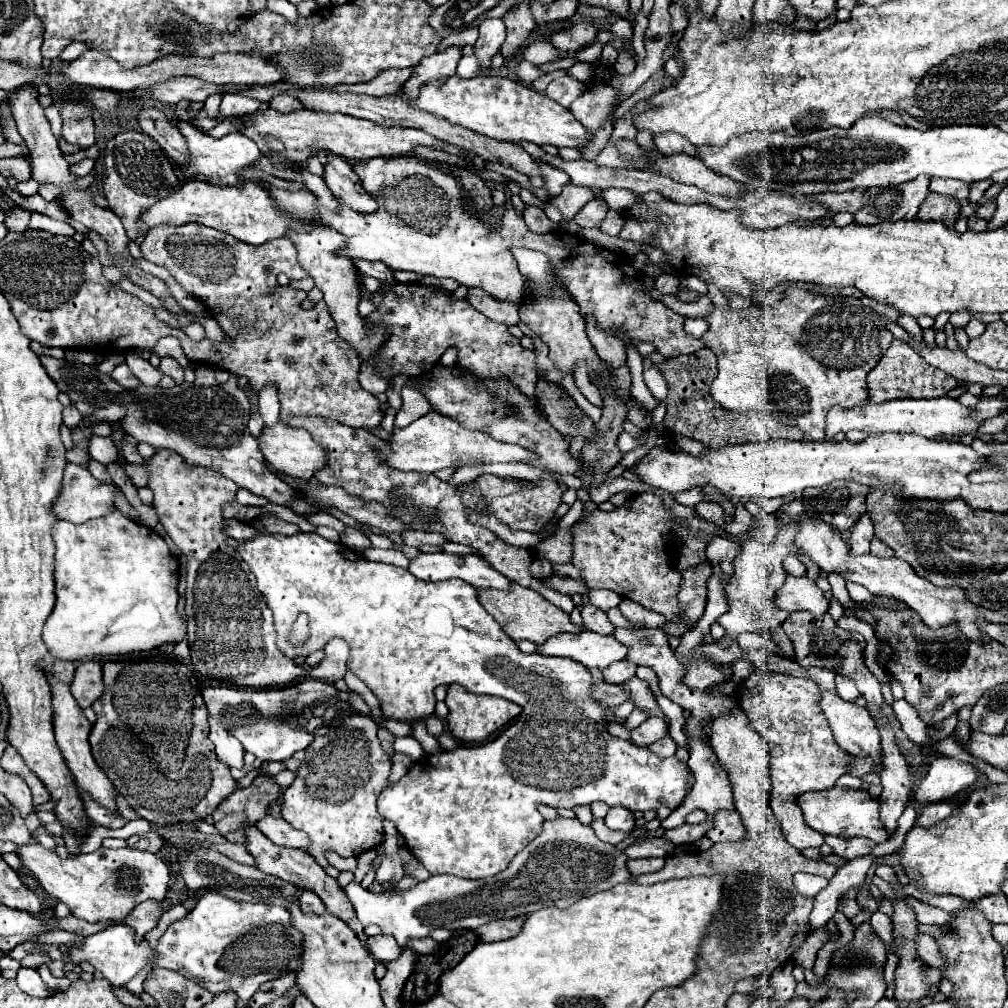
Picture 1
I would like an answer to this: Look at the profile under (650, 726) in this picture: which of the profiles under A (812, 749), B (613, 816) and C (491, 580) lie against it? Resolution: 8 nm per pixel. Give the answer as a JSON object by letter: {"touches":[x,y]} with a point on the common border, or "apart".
{"A":"apart","B":"apart","C":"apart"}

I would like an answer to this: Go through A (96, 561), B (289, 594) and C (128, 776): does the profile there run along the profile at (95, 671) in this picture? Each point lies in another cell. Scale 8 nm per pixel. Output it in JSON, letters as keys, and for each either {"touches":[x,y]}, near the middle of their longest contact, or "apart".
{"A":{"touches":[87,659]},"B":"apart","C":{"touches":[104,685]}}

